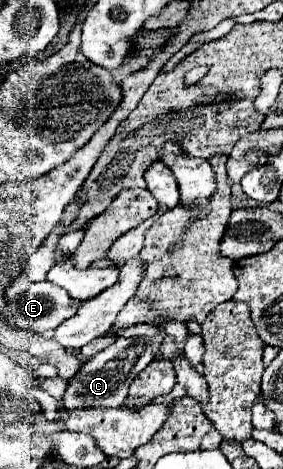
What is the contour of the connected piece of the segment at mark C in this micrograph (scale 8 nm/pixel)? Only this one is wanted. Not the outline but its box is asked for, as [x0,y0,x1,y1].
[61,337,153,411]

